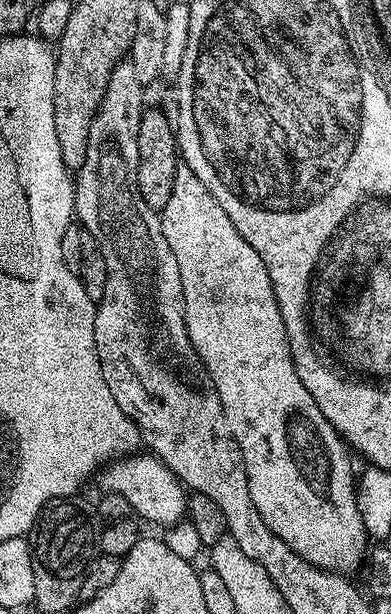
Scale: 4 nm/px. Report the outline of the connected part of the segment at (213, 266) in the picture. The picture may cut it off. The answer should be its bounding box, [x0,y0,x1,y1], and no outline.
[159,162,370,574]

